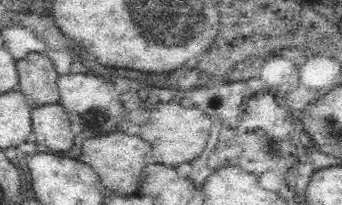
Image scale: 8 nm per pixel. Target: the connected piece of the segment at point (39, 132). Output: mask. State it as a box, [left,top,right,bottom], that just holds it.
[30,103,73,152]

